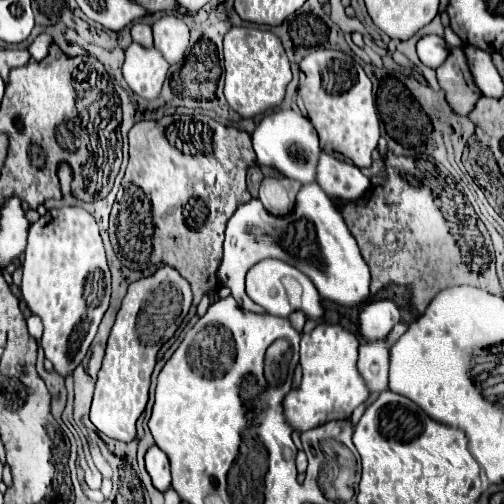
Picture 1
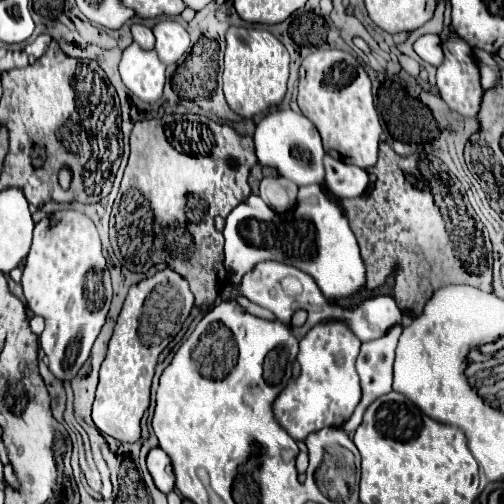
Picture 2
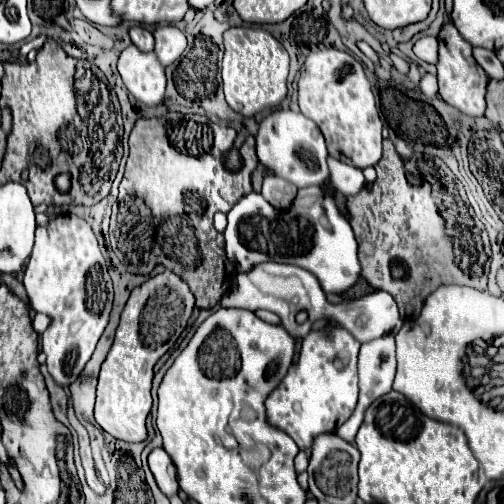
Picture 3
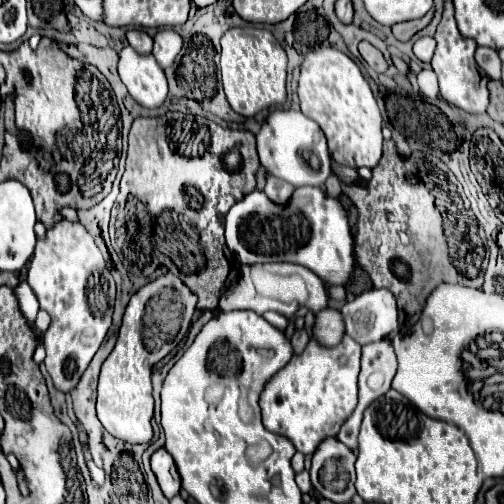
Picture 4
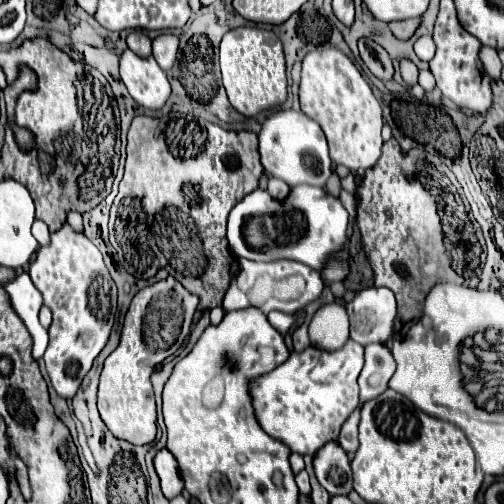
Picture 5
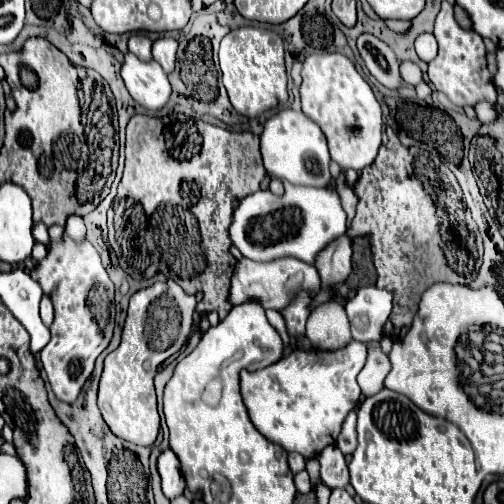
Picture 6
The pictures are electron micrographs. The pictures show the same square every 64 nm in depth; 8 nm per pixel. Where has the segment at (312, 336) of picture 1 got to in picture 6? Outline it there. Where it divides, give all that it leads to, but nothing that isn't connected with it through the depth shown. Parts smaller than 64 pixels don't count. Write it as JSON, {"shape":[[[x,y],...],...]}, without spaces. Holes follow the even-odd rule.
{"shape":[[[352,340],[334,352],[294,350],[264,370],[244,370],[240,384],[252,424],[270,442],[284,446],[288,452],[298,452],[304,458],[318,456],[328,444],[336,442],[344,418],[360,402],[356,376],[364,368],[364,360],[366,344]]]}

